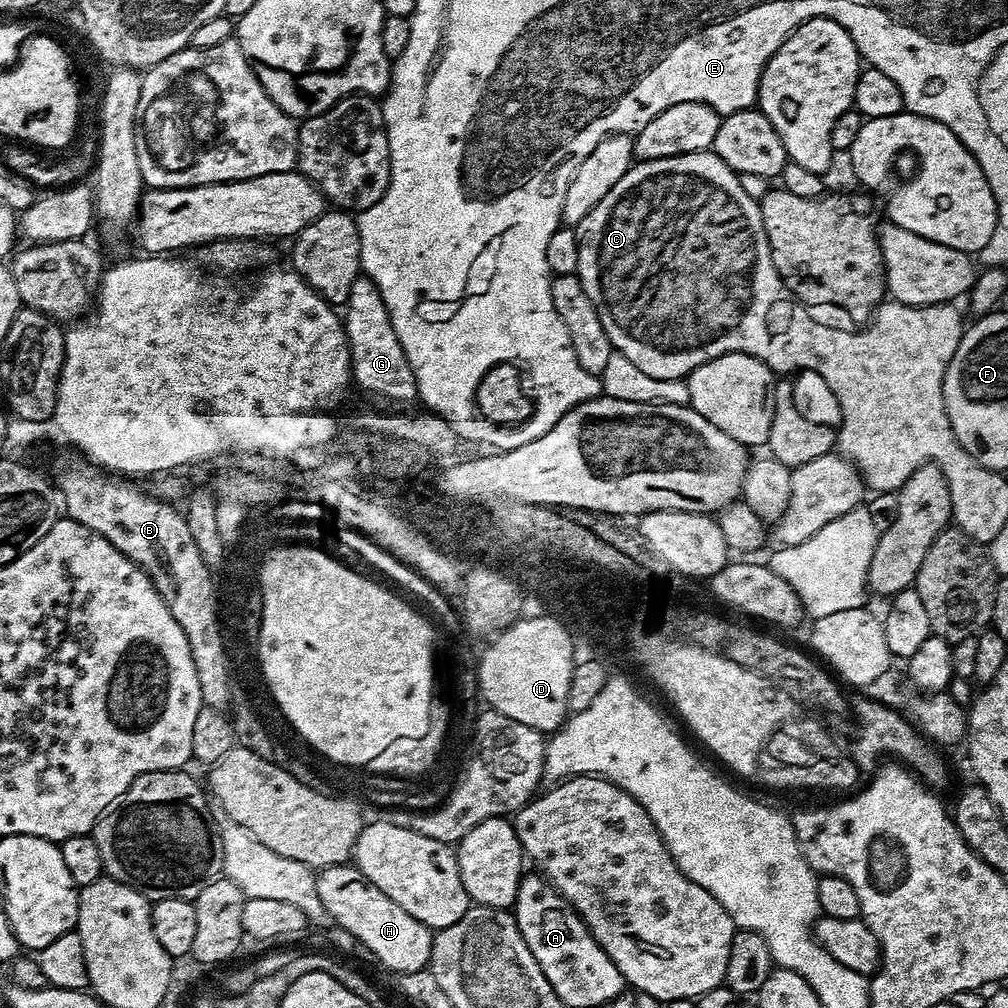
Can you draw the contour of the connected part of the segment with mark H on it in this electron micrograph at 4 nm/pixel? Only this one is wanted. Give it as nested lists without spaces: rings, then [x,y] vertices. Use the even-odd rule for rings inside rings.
[[[333,864],[331,868],[319,869],[316,876],[316,885],[318,886],[318,898],[322,898],[322,906],[326,906],[329,917],[337,925],[345,928],[355,940],[364,943],[371,952],[371,955],[377,960],[380,959],[393,974],[403,972],[422,971],[428,968],[428,959],[432,957],[432,937],[433,929],[424,924],[420,924],[398,902],[386,898],[378,886],[374,886],[362,875],[354,866],[348,864]]]

